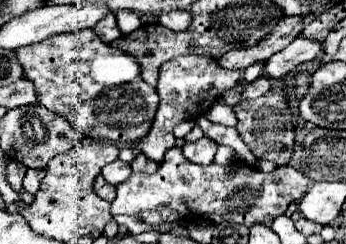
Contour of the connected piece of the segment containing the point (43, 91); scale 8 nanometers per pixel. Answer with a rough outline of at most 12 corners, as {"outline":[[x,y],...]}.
{"outline":[[94,30],[22,46],[38,104],[136,142],[160,98]]}

